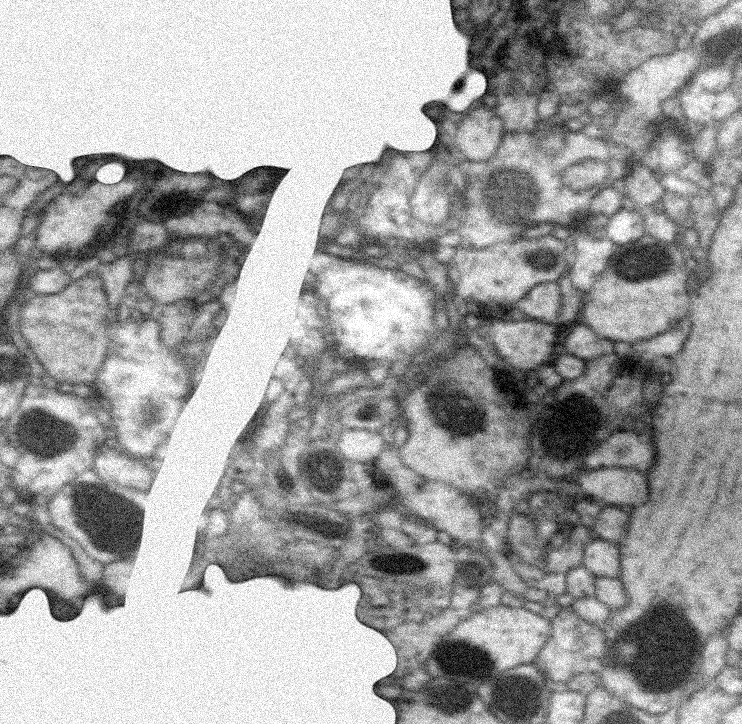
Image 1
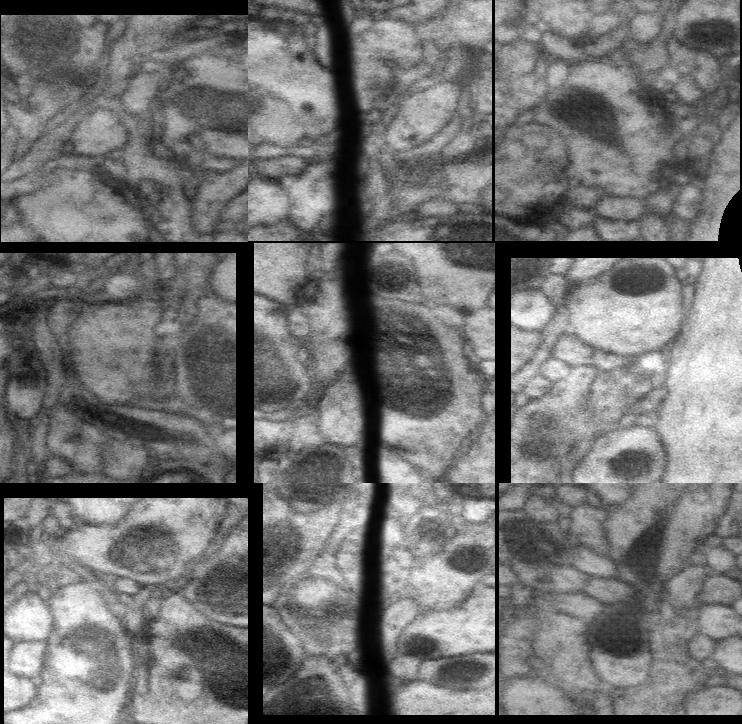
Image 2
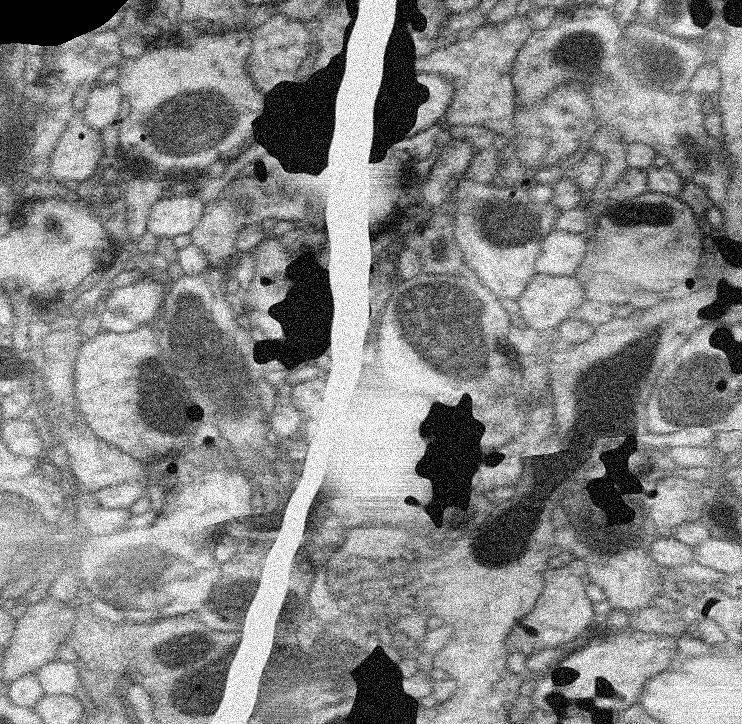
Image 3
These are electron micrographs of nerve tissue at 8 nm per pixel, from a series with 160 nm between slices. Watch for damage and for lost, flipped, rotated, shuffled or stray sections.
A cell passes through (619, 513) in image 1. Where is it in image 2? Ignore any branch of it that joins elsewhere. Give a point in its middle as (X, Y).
(586, 526)

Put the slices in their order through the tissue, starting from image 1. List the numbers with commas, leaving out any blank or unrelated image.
1, 2, 3

